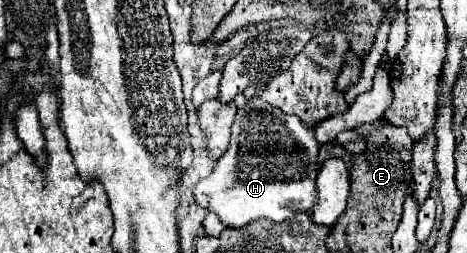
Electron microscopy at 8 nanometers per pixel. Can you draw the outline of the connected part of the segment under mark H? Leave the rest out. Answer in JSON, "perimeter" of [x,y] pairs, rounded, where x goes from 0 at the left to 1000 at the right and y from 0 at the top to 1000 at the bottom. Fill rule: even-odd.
{"perimeter":[[[542,379],[525,395],[525,411],[507,435],[486,601],[469,625],[460,672],[418,735],[422,806],[443,830],[456,830],[490,901],[516,901],[550,862],[606,877],[627,862],[640,830],[662,846],[679,775],[679,601],[683,569],[675,561],[670,506],[653,506],[636,458],[615,458],[597,427],[567,411],[559,379]]]}

